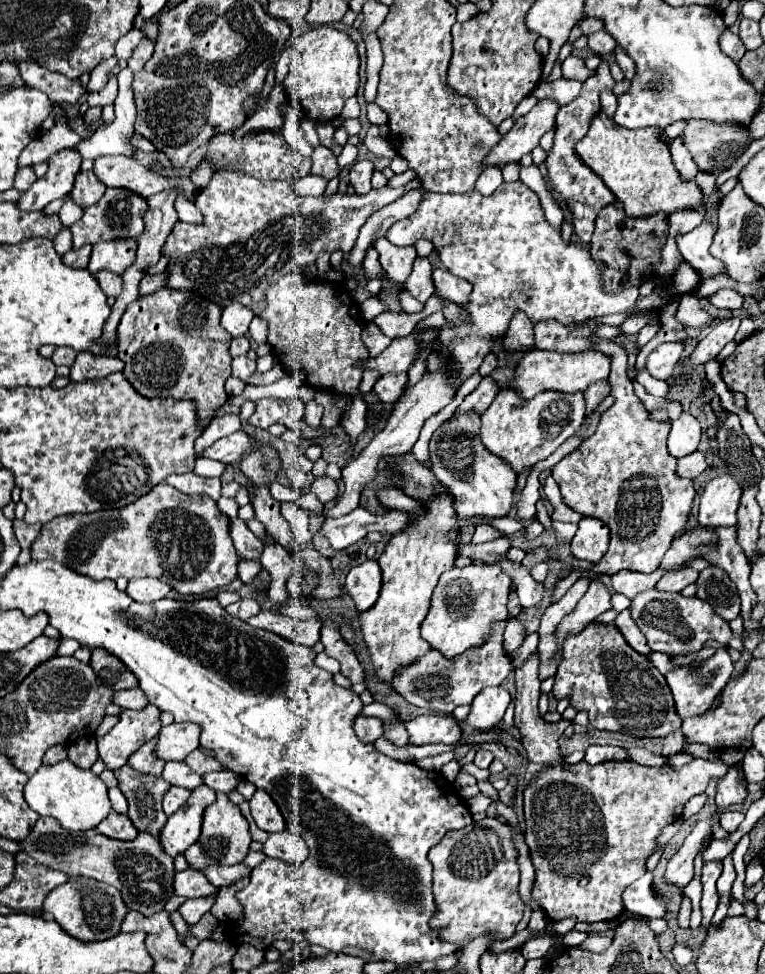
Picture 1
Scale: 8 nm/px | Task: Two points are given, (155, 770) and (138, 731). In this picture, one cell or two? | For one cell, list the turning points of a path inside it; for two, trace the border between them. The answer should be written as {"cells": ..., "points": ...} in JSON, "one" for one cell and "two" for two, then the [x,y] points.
{"cells":"two","points":[[128,763],[130,756],[136,750],[139,750],[146,742],[148,742],[148,740],[155,738],[155,735],[159,735]]}

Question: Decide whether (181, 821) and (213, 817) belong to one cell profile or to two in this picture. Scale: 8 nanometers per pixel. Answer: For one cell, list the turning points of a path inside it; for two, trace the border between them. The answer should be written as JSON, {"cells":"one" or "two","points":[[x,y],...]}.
{"cells":"two","points":[[184,853],[198,840],[201,834],[204,810],[206,806],[209,806],[216,799],[215,792]]}

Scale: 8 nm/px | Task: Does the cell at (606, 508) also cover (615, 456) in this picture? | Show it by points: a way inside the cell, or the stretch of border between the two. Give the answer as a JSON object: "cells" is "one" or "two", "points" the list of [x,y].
{"cells":"one","points":[[615,484]]}

